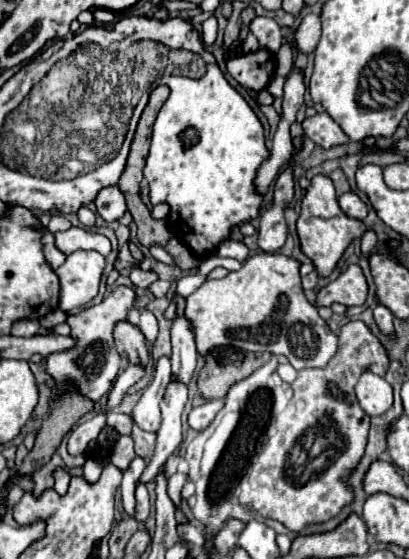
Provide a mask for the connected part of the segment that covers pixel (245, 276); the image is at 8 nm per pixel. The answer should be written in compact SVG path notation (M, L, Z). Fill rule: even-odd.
M260 253L248 257L240 271L232 271L222 279L206 279L186 299L184 307L198 353L204 357L212 347L242 345L244 351L286 355L294 369L326 367L328 359L336 355L338 337L304 297L298 267L294 259L280 253Z

